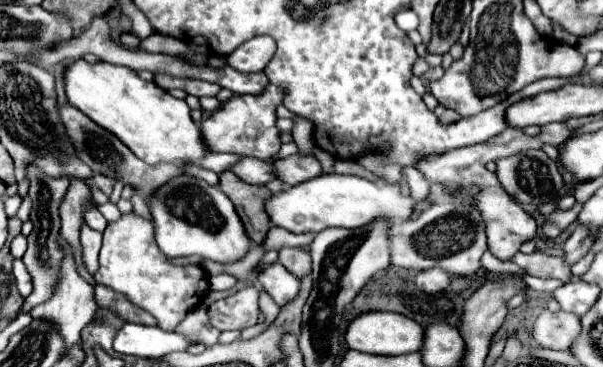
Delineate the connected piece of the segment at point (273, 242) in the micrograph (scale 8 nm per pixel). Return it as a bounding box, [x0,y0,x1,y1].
[261,226,313,250]

